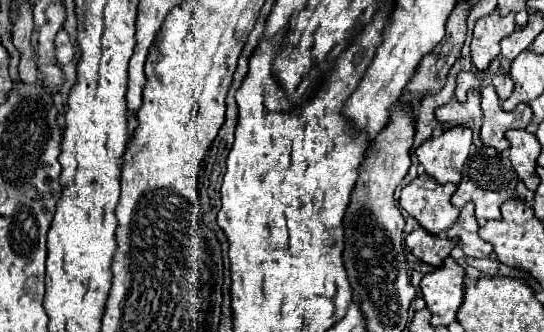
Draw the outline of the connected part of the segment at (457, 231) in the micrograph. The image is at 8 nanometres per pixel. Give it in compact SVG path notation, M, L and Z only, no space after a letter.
M470 202L460 210L456 224L452 226L452 230L448 230L446 236L450 240L458 238L458 246L464 250L466 256L484 258L484 256L490 256L490 252L492 252L492 244L480 240L480 236L478 236L474 204L470 204Z

